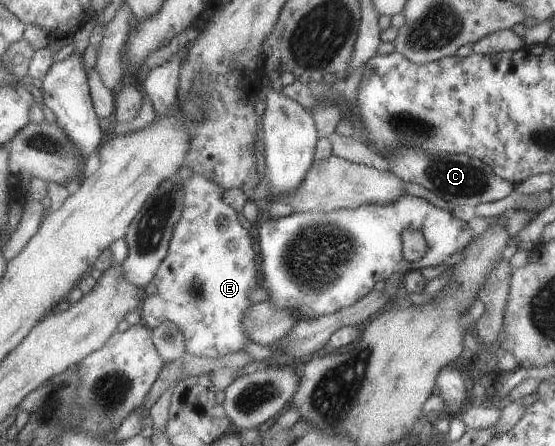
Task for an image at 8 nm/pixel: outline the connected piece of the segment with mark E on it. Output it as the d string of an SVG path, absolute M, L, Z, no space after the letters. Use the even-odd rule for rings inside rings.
M195 173L188 179L188 182L186 182L186 212L184 212L180 224L176 226L176 234L174 235L174 240L172 240L170 254L168 254L168 258L162 263L154 280L158 292L154 295L146 296L146 302L144 302L144 306L140 311L142 322L151 329L158 328L161 324L164 324L164 322L175 322L178 324L187 336L188 352L208 358L225 358L228 354L242 352L250 346L250 343L253 340L250 340L248 330L246 330L246 324L244 324L244 318L246 318L246 312L254 306L250 294L252 294L252 290L262 282L262 276L260 276L261 266L259 265L259 262L256 262L256 252L254 252L254 241L256 240L255 233L253 233L252 230L248 230L248 228L242 224L240 212L224 200L224 194L226 194L226 188L222 188L217 182L212 182L212 180L206 178L203 174ZM220 218L226 218L229 222L229 226L222 228Z

